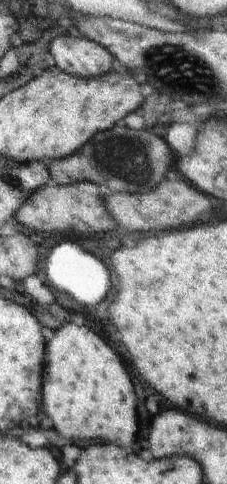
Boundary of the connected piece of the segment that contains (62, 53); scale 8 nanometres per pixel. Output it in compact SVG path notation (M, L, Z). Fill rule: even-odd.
M67 33L56 36L51 40L49 46L55 66L68 74L82 76L82 78L96 78L96 76L104 76L104 74L112 72L114 57L106 48L98 46L92 39L74 38Z

